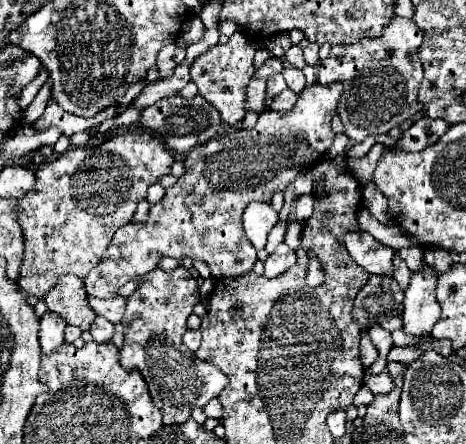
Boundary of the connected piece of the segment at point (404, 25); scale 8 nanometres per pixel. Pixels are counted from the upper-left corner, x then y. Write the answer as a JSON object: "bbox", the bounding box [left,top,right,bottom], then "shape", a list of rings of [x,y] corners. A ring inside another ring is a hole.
{"bbox":[318,17,422,143],"shape":[[[392,17],[390,25],[376,39],[360,39],[352,45],[336,45],[330,55],[318,65],[318,83],[342,83],[344,95],[336,107],[342,119],[344,133],[350,141],[360,143],[368,135],[384,135],[394,125],[422,113],[418,101],[418,87],[422,83],[422,63],[418,49],[422,45],[422,31],[412,19]]]}

